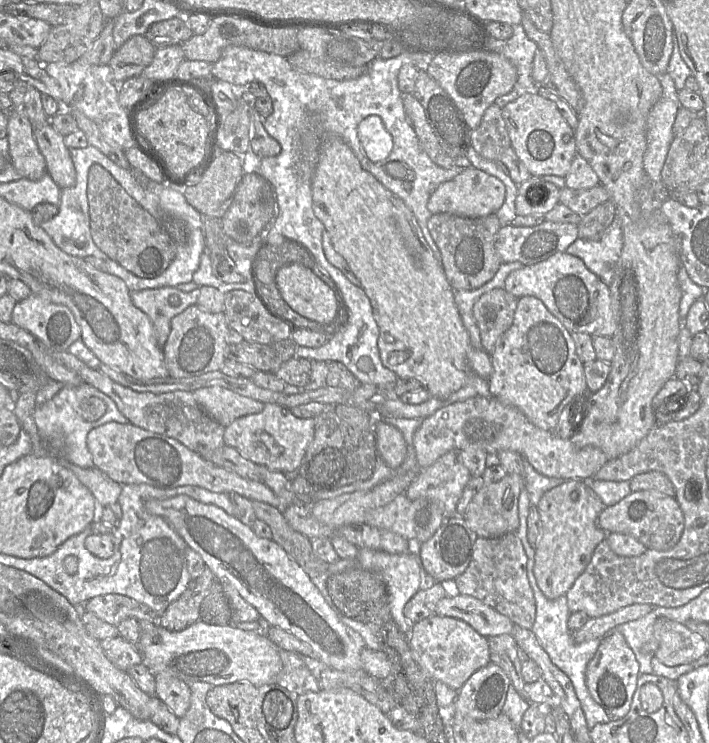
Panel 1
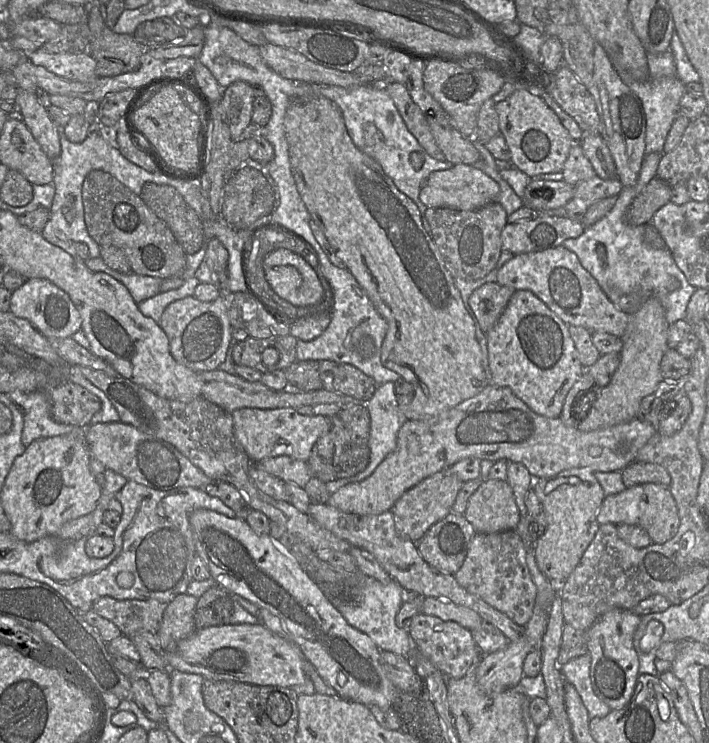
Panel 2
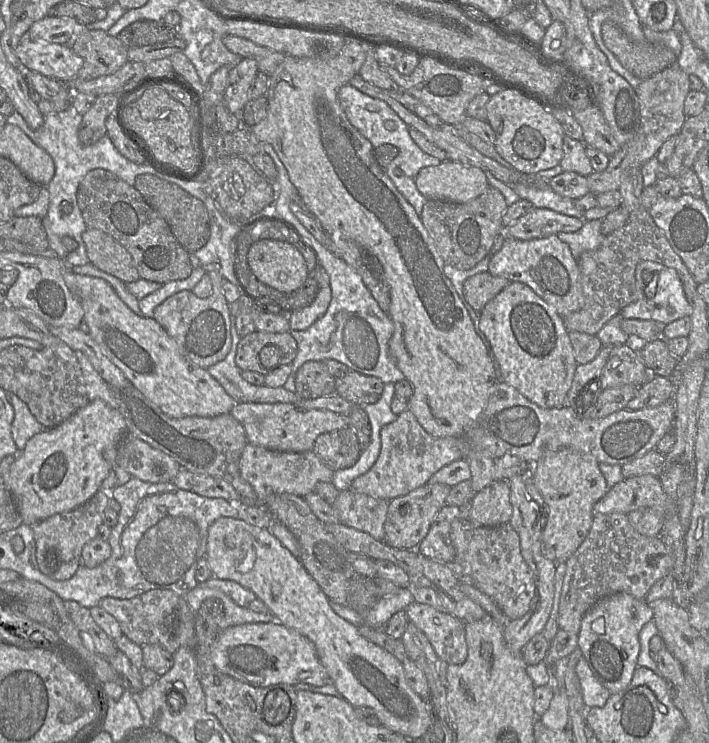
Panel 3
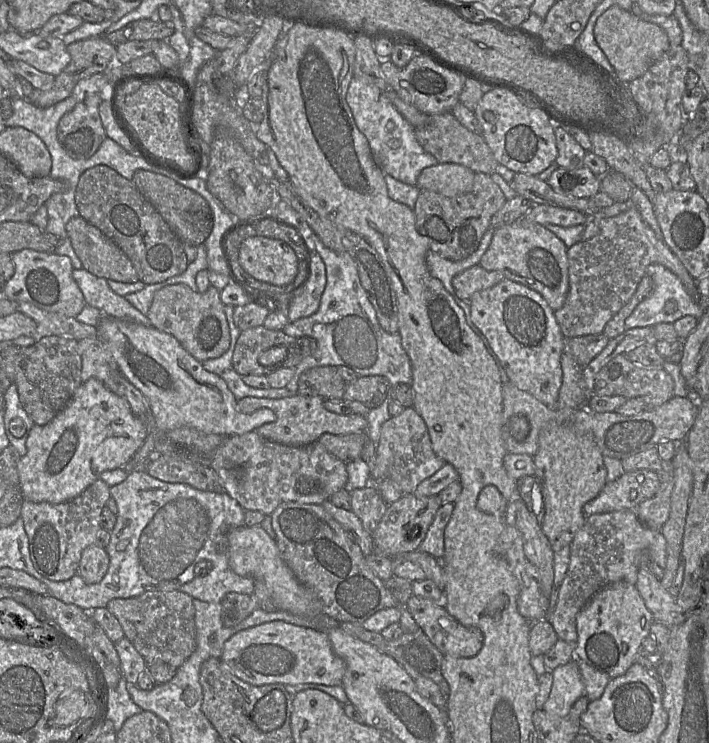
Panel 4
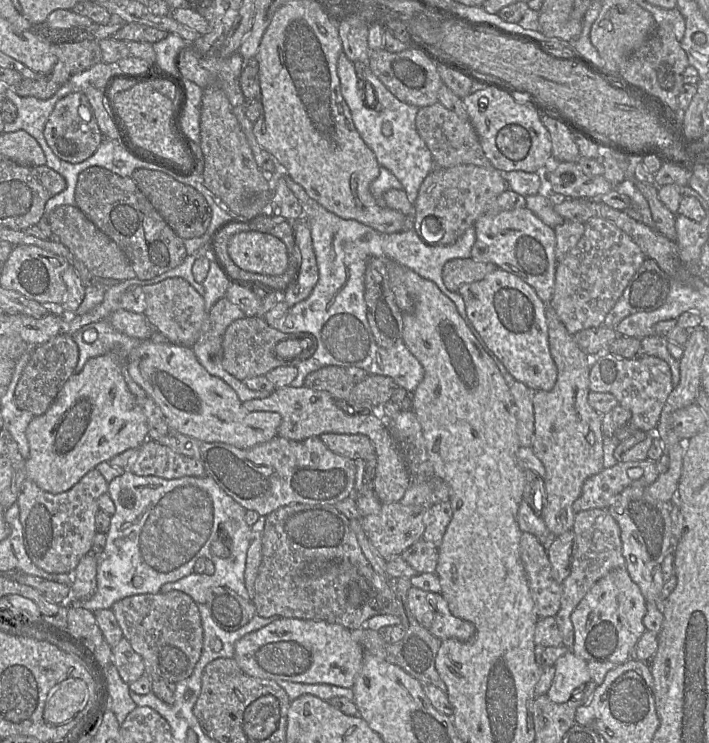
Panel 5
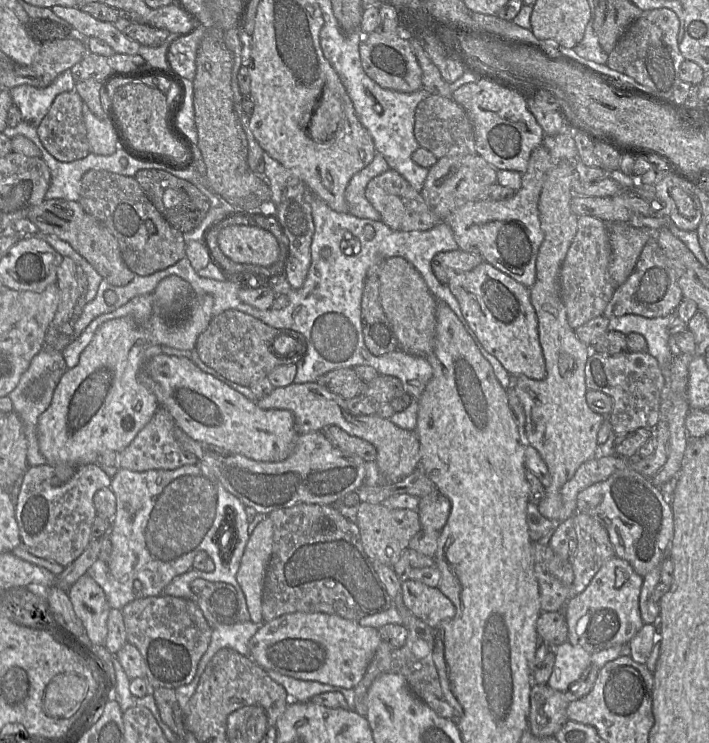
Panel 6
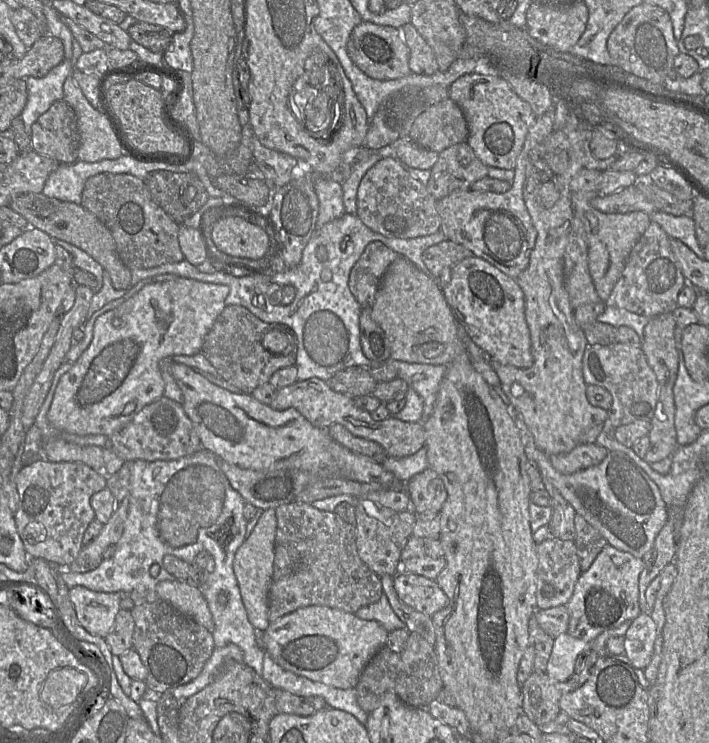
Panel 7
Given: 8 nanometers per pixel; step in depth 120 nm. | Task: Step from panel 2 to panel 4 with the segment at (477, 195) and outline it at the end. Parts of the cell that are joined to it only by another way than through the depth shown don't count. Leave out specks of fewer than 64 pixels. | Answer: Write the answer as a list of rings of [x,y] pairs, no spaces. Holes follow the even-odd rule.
[[[438,163],[421,171],[416,186],[420,191],[429,190],[454,197],[471,191],[474,176],[475,172],[463,165]]]

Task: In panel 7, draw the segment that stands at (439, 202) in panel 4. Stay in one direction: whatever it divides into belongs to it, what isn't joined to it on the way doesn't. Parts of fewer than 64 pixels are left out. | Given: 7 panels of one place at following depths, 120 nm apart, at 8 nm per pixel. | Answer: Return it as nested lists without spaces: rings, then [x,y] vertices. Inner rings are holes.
[[[461,142],[438,154],[426,188],[439,200],[454,191],[470,189],[472,183],[486,176],[488,166],[477,158],[467,142]]]

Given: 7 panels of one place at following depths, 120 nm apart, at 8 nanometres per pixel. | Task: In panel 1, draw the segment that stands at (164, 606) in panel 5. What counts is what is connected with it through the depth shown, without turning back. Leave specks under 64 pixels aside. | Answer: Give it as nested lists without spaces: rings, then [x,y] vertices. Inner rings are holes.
[[[120,594],[94,597],[85,603],[85,609],[114,626],[127,618],[158,621],[158,616],[148,606]]]

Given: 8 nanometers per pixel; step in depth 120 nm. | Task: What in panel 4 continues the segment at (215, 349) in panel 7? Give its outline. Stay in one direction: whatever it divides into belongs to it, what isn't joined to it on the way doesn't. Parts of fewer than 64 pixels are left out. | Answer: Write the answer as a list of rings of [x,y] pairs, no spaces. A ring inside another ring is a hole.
[[[260,325],[240,332],[232,356],[232,366],[241,376],[267,376],[277,370],[278,364],[289,361],[295,350],[300,355],[300,343],[294,337],[286,335],[283,330],[269,330]],[[273,346],[286,347],[286,359],[272,366],[260,365],[260,353]]]

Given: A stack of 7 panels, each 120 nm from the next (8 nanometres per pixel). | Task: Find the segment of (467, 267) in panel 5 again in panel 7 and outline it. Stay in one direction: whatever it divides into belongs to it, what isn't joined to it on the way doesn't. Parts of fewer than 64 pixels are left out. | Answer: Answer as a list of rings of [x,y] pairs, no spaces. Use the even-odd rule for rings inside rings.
[[[444,240],[427,248],[422,253],[422,260],[432,276],[438,278],[444,269],[449,269],[470,256],[473,254],[460,244]]]

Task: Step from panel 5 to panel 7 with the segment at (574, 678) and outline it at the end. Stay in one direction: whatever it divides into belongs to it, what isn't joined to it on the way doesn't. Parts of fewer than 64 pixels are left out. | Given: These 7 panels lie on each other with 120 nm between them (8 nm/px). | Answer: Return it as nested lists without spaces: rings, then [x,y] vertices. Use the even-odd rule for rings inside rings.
[[[567,632],[554,638],[553,649],[548,660],[546,673],[559,682],[568,681],[575,673],[575,663],[582,670],[585,662],[583,655],[591,650],[591,642],[569,635]]]

